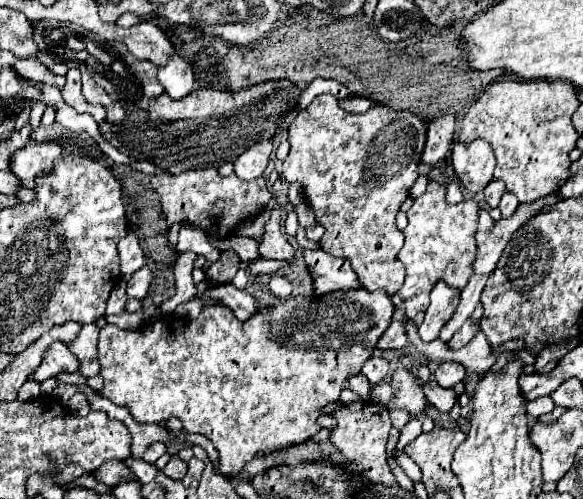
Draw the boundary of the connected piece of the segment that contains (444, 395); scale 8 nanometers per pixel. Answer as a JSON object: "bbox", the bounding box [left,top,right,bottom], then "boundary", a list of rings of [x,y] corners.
{"bbox":[422,380,456,412],"boundary":[[[434,380],[424,382],[424,384],[422,384],[422,392],[424,392],[426,400],[428,400],[434,408],[438,408],[440,412],[450,412],[452,404],[454,404],[454,400],[456,400],[456,392],[454,392],[454,390],[450,390],[450,388],[446,390],[446,388],[438,386]]]}

